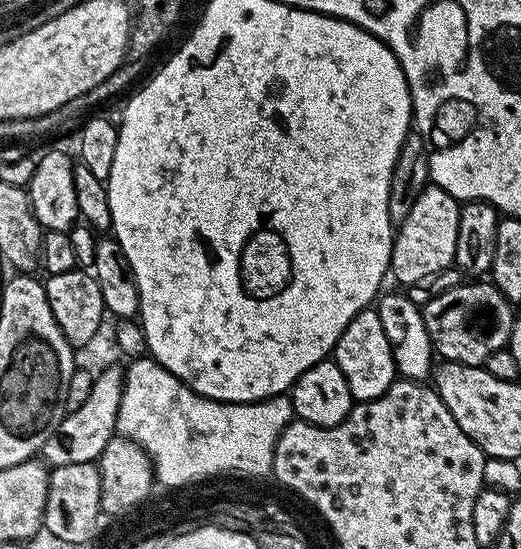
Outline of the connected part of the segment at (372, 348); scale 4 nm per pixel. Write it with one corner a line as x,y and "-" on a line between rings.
365,309
359,311
346,325
344,332
340,334
339,341
334,348
334,362
338,369
342,369
342,377
350,385
350,393
353,400
363,401
366,399
376,399
386,393
386,389
397,378
396,362
392,356
392,346
390,341
386,341
386,329
382,329
382,321
378,317
375,309

